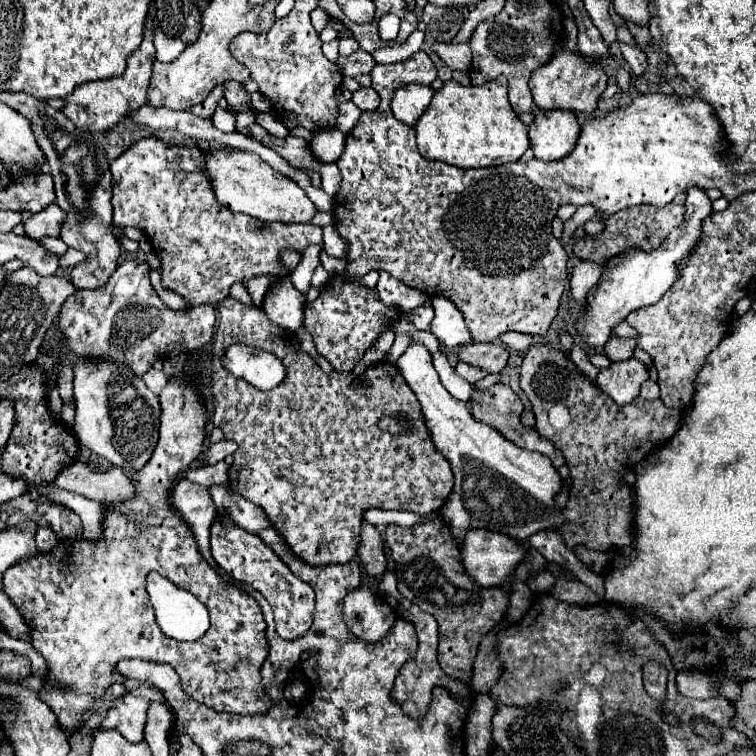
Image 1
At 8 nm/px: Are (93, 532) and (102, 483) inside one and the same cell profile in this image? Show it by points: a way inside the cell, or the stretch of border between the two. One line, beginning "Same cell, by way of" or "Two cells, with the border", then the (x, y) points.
Two cells, with the border (49, 485), (54, 488), (75, 492), (76, 494), (83, 496), (84, 498), (89, 498), (90, 500), (95, 500), (96, 502), (101, 502), (106, 508)

